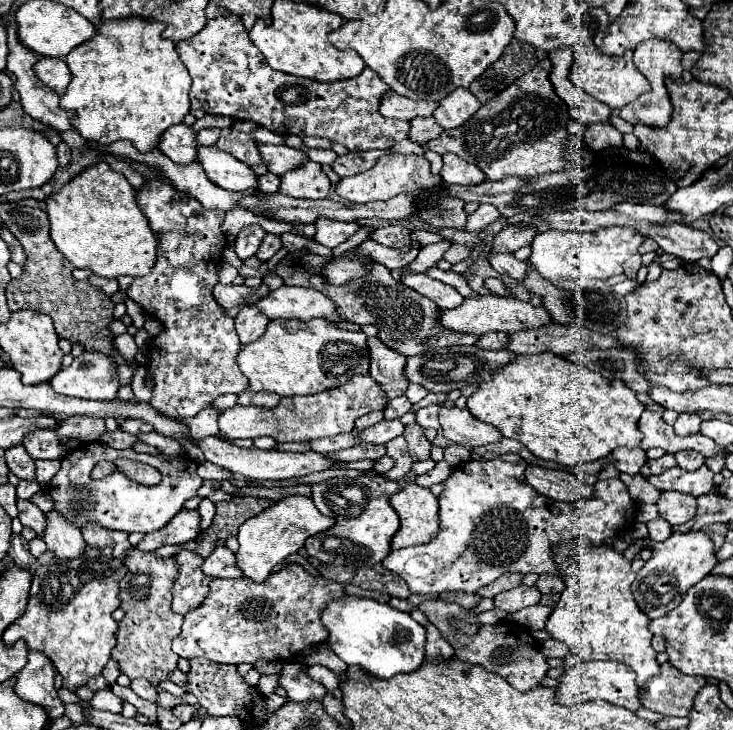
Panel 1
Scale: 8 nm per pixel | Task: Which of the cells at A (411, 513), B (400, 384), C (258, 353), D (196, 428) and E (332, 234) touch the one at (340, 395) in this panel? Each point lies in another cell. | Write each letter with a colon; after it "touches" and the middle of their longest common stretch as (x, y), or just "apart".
A: apart
B: touches (379, 384)
C: touches (327, 388)
D: touches (217, 420)
E: apart

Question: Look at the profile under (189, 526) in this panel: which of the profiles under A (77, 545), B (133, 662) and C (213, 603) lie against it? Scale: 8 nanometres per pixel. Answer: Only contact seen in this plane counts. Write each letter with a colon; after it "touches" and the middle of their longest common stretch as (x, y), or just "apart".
A: apart
B: touches (143, 550)
C: apart

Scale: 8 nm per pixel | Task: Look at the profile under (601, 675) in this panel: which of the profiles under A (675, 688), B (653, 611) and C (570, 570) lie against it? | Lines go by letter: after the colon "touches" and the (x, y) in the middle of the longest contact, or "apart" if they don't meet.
A: touches (638, 697)
B: apart
C: touches (618, 662)

